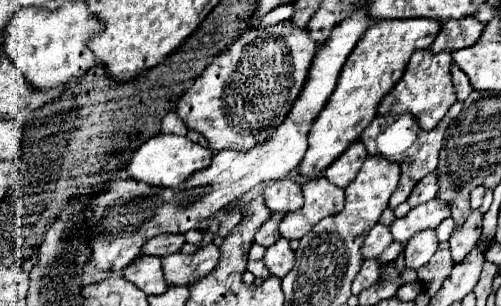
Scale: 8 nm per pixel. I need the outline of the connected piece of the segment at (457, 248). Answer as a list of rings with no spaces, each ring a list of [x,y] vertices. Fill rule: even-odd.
[[[474,210],[464,222],[464,226],[460,230],[454,230],[450,238],[450,250],[452,250],[454,264],[460,264],[472,252],[472,248],[480,240],[480,234],[482,234],[482,212]]]

